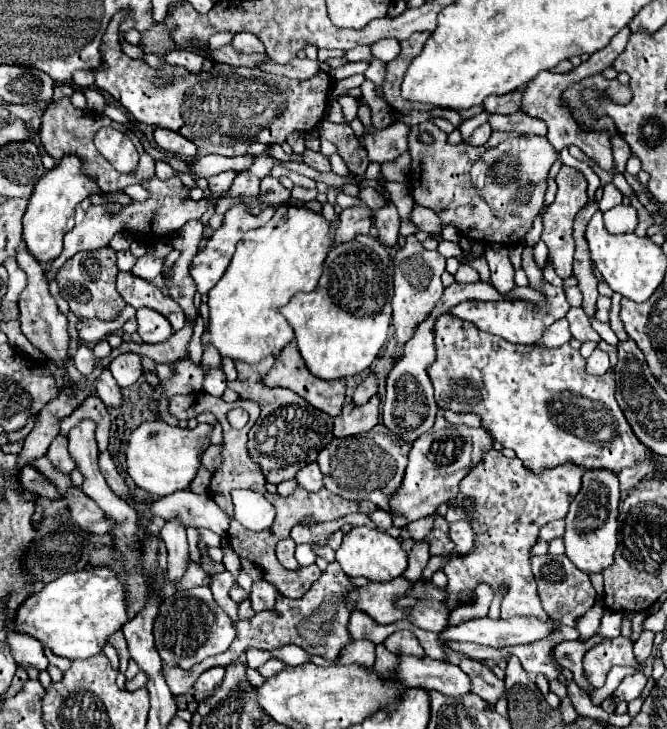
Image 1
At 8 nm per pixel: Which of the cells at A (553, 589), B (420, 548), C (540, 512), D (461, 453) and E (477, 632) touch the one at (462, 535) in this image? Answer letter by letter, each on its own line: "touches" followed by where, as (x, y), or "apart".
A: apart
B: apart
C: touches (474, 539)
D: apart
E: apart

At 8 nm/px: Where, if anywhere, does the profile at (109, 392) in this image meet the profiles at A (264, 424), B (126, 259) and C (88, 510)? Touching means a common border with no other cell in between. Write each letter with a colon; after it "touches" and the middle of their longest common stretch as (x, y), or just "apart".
A: apart
B: apart
C: apart

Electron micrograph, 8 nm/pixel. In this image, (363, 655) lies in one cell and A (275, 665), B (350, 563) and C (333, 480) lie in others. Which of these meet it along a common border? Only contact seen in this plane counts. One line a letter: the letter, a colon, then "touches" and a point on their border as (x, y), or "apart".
A: apart
B: apart
C: apart

